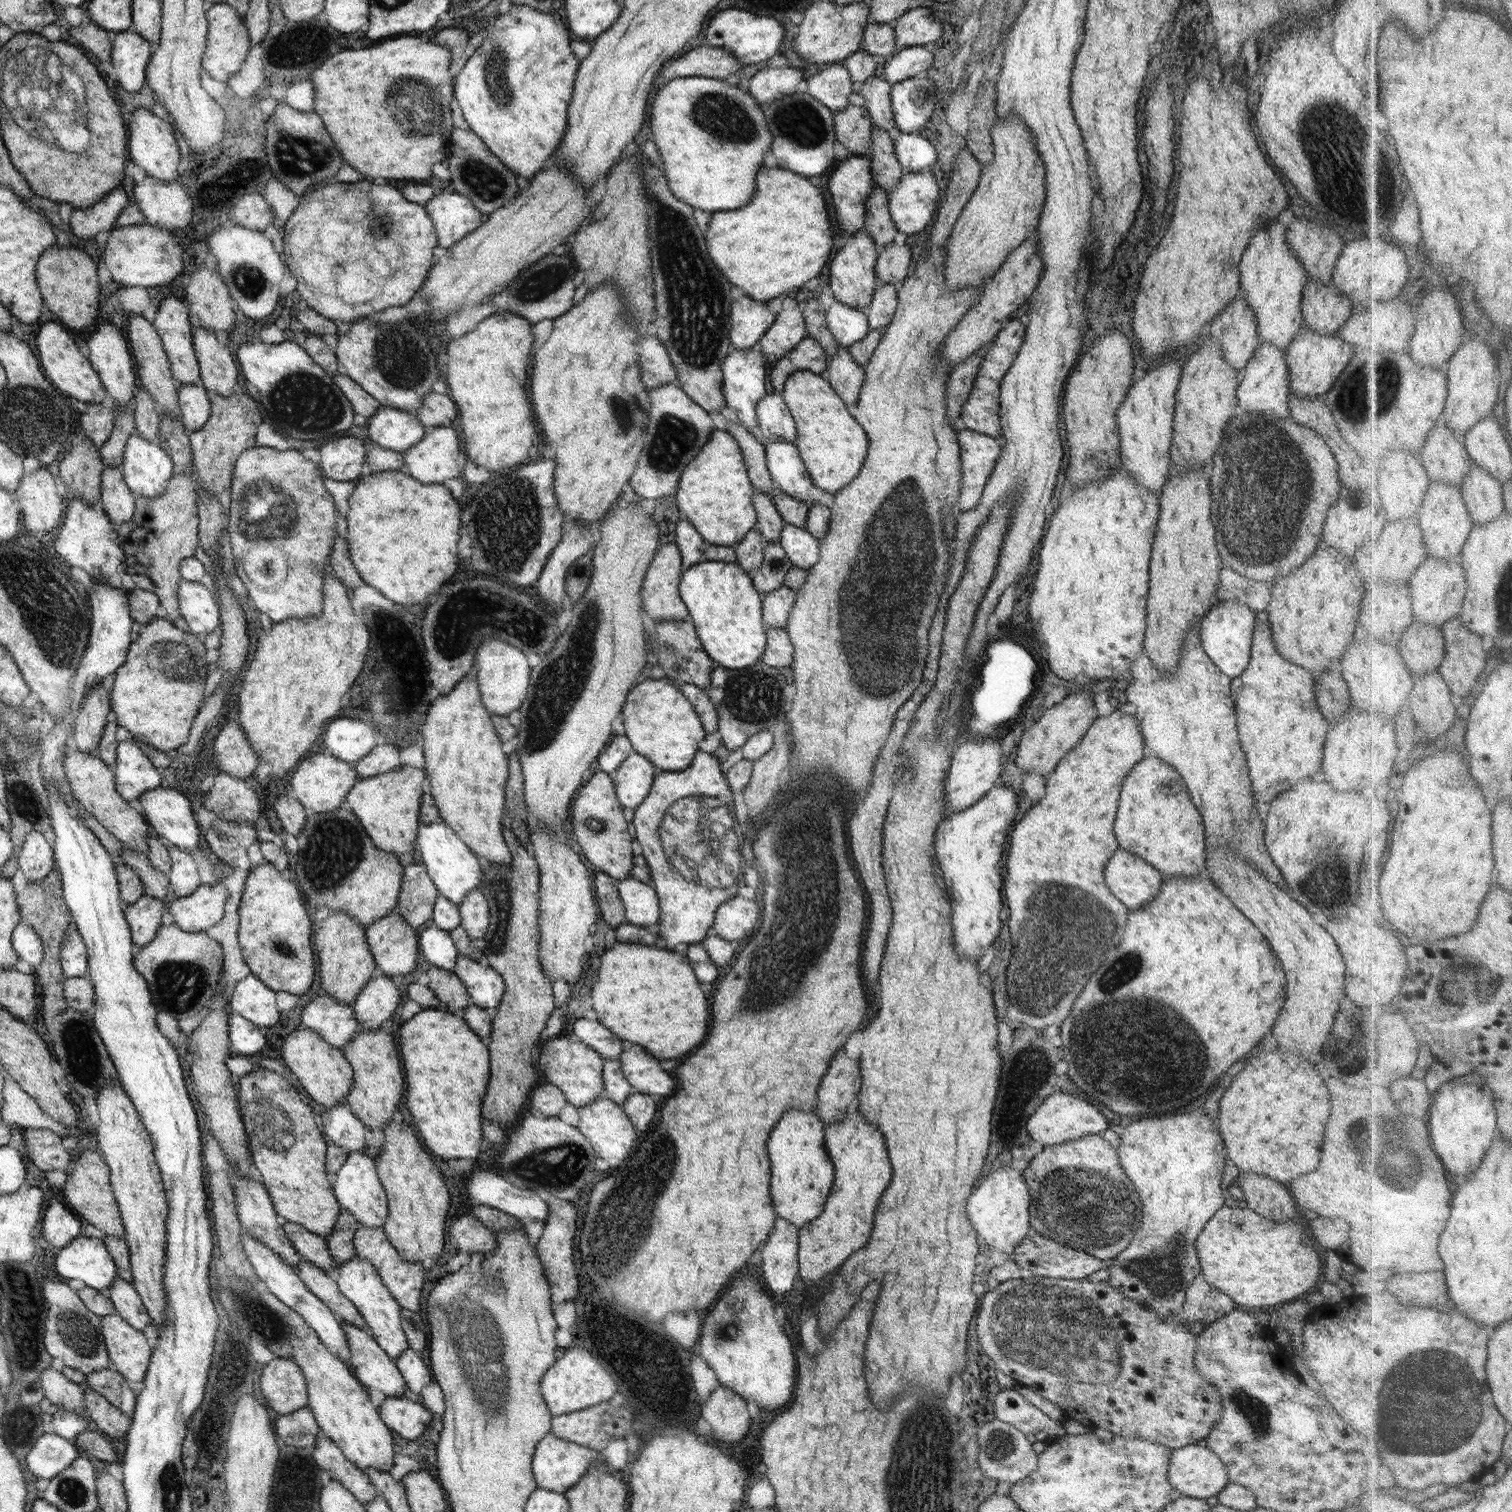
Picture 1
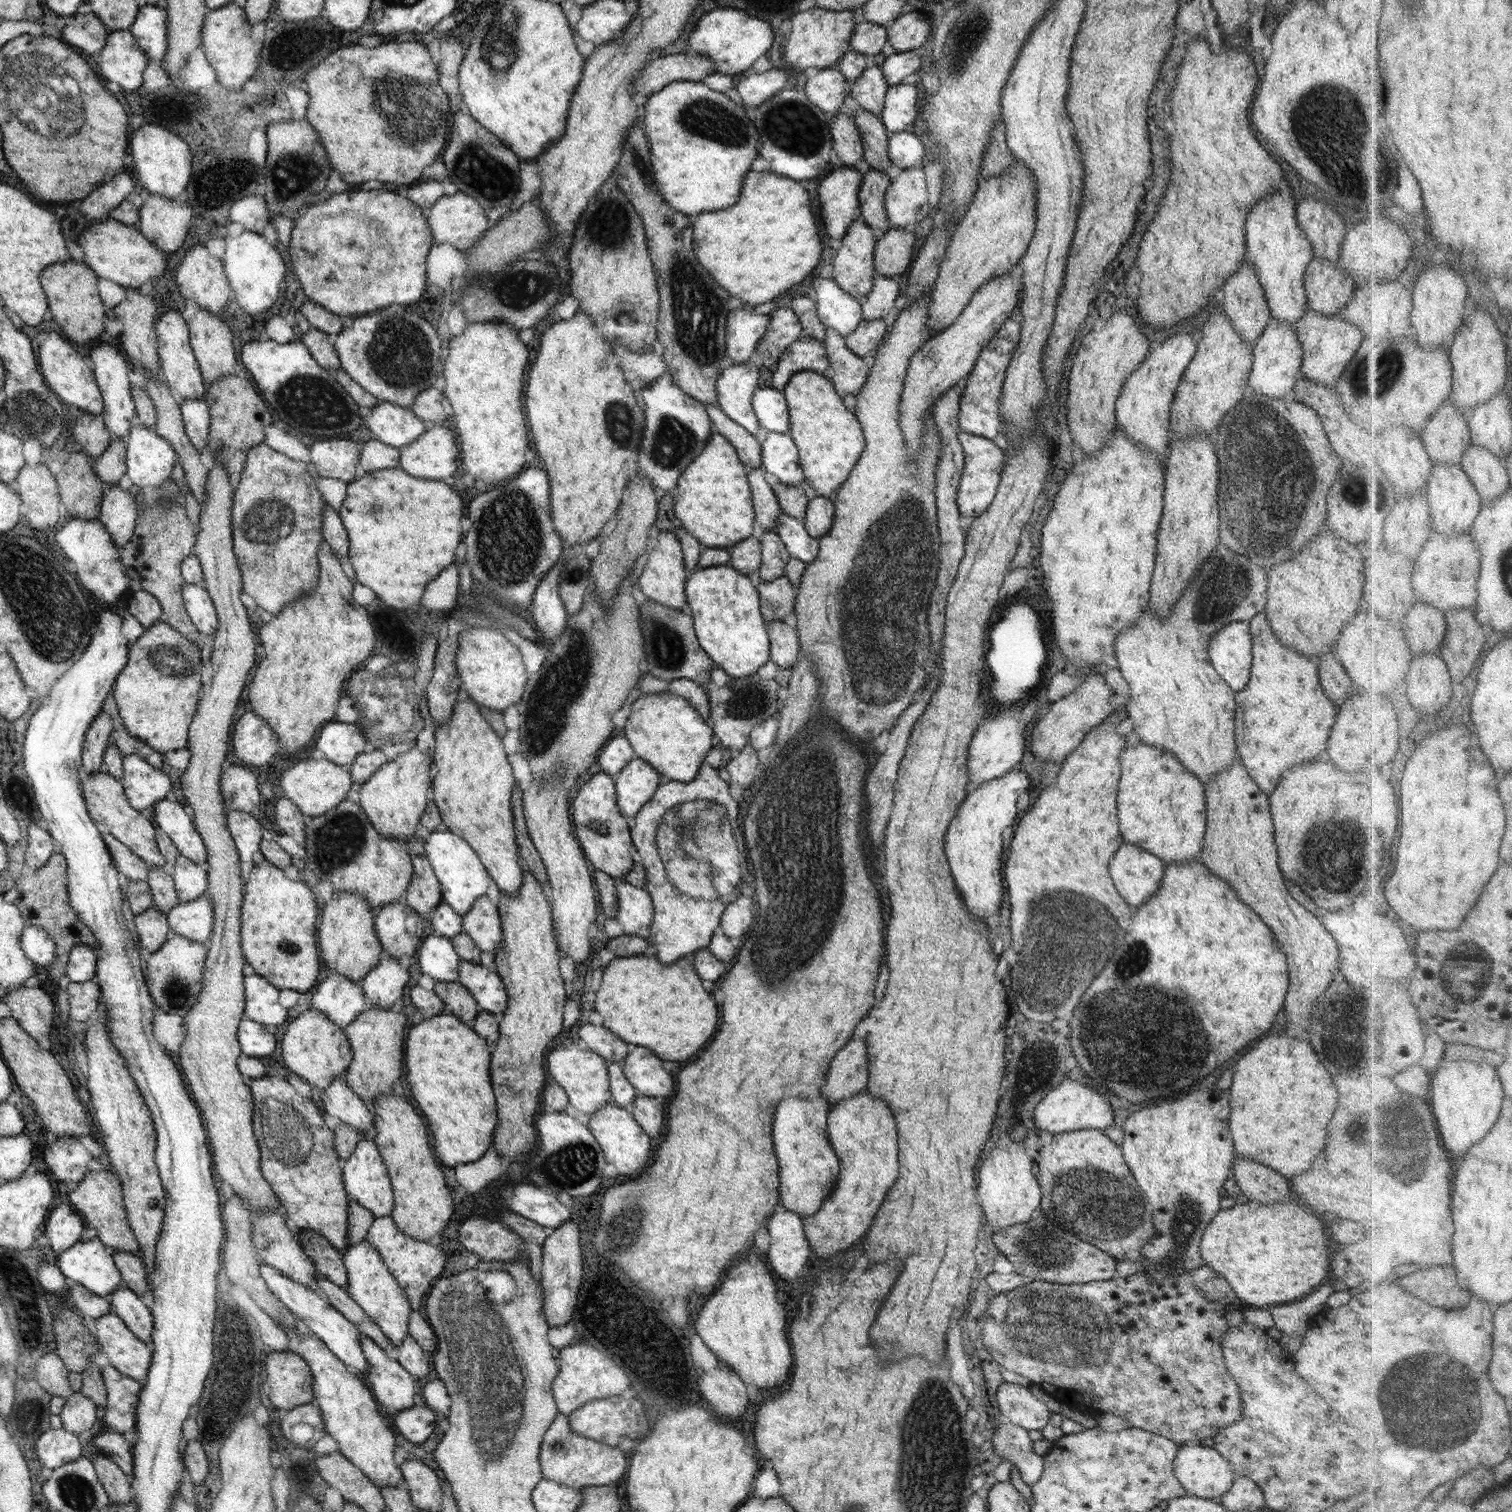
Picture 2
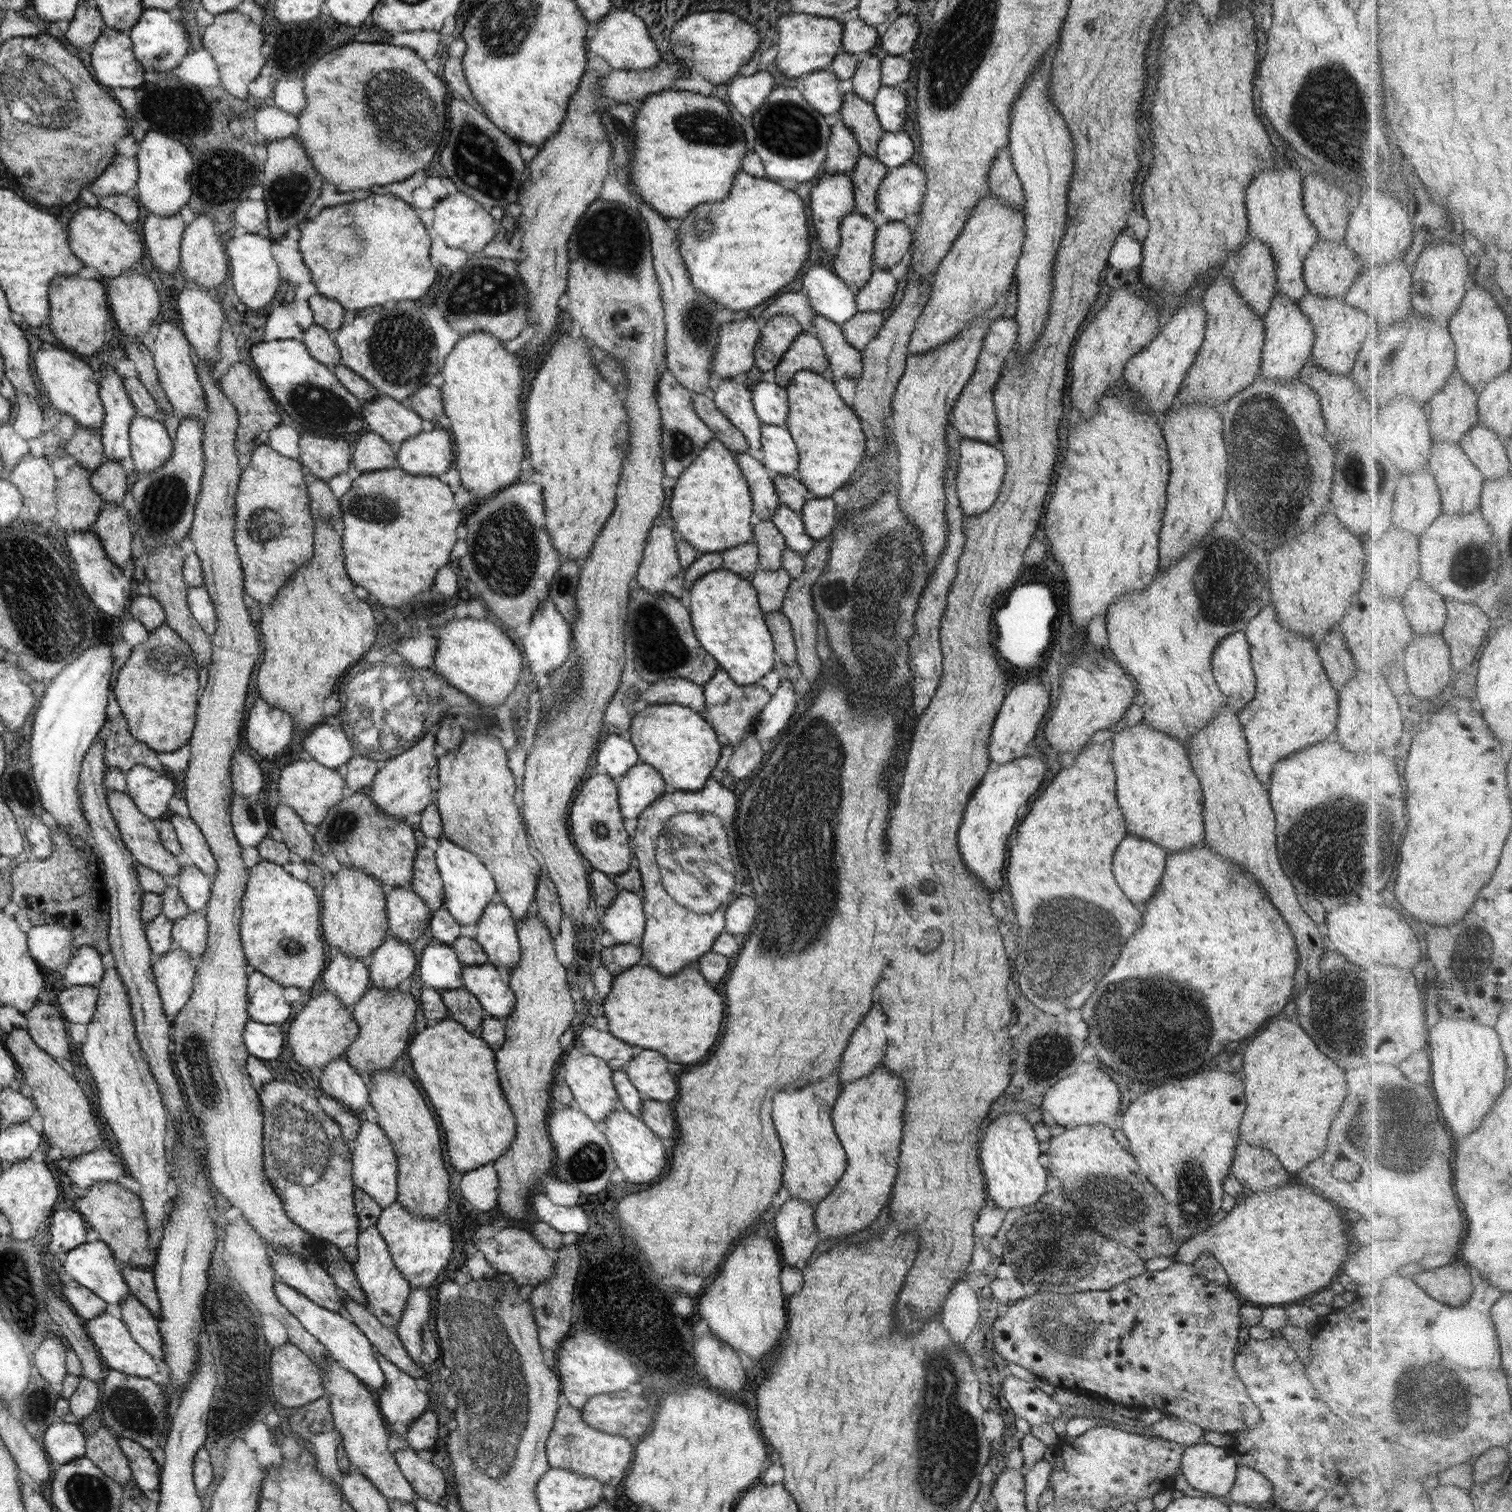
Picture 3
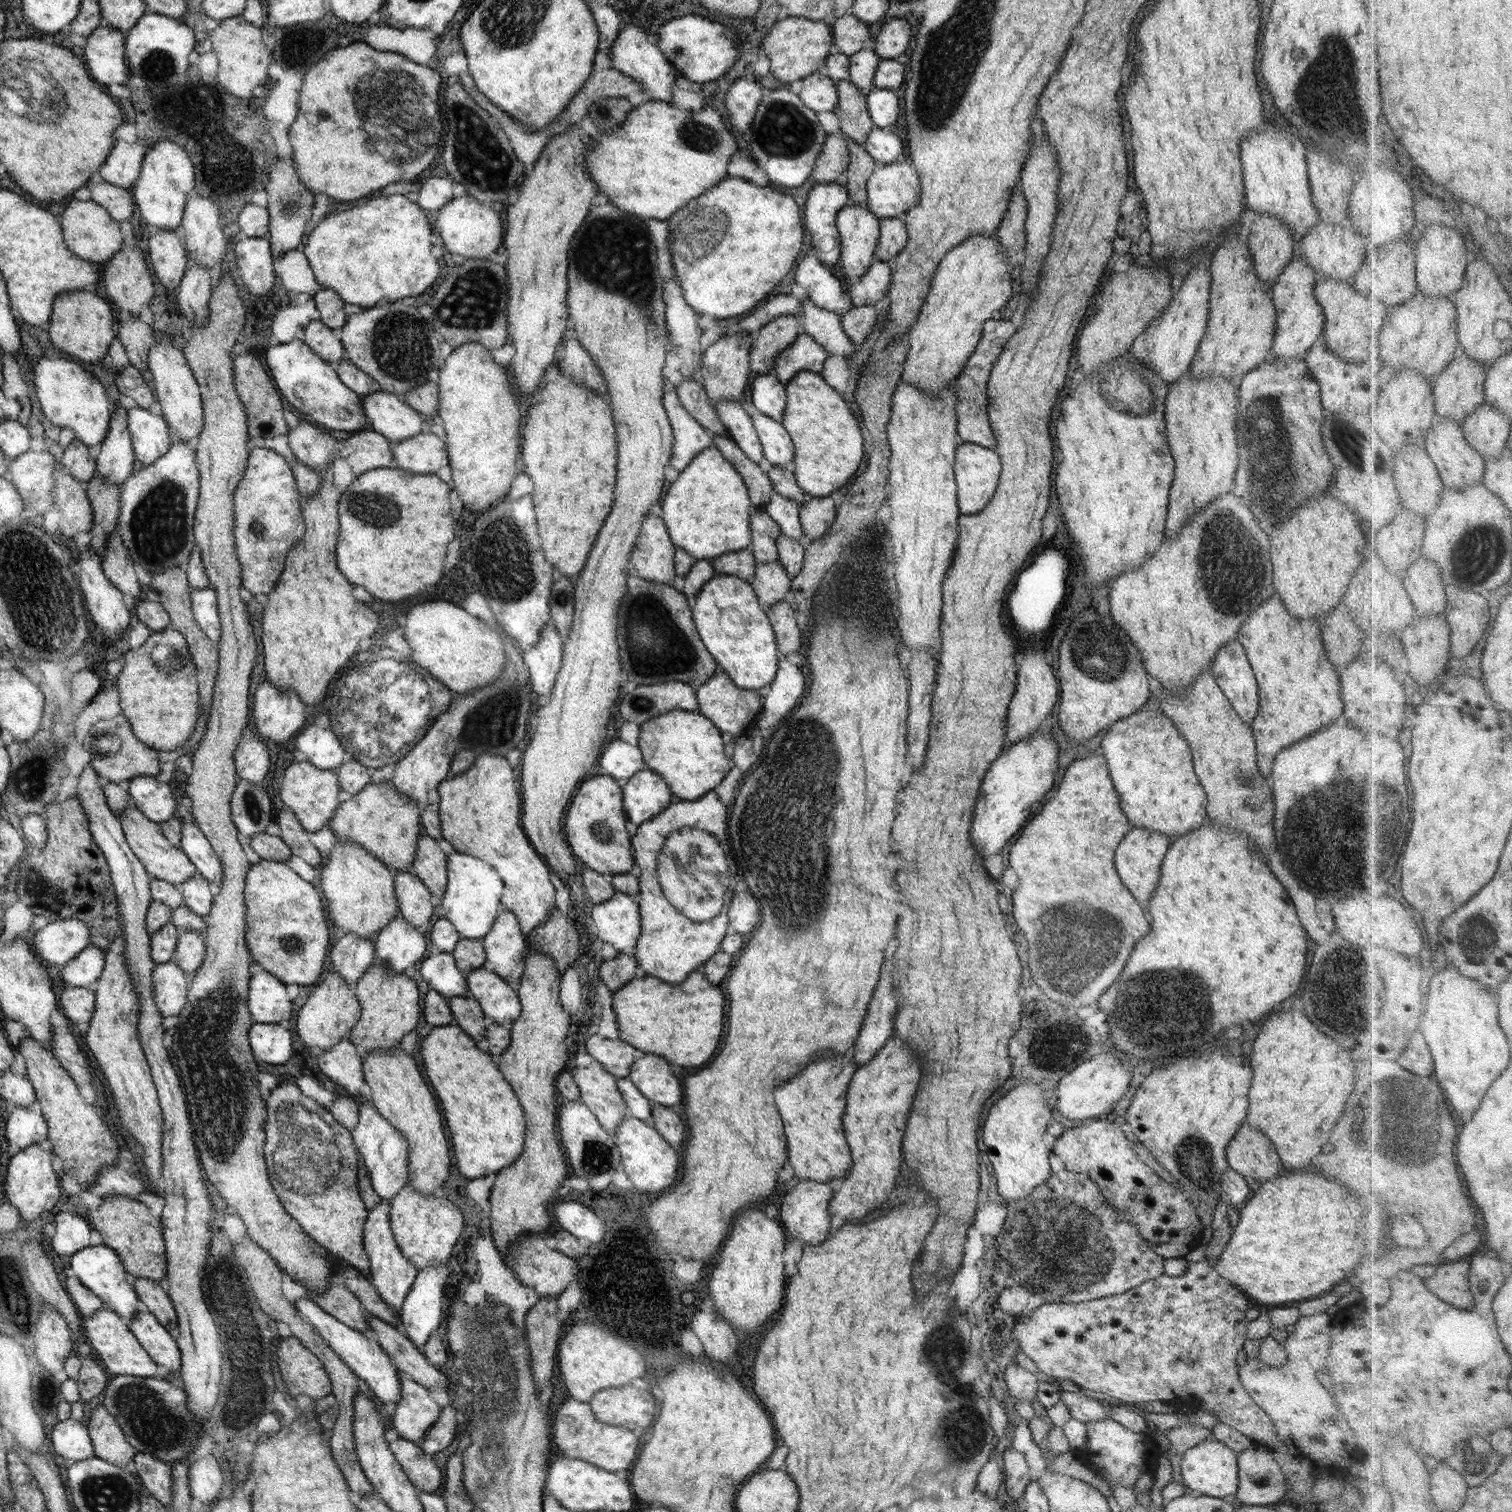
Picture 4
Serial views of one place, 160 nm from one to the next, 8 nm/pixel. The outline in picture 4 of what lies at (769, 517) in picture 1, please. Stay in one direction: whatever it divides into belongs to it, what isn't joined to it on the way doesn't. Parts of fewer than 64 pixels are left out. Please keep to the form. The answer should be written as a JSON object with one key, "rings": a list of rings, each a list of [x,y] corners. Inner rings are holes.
{"rings":[[[714,435],[713,444],[742,476],[751,504],[754,507],[766,506],[774,493],[772,481],[765,473],[766,465],[748,458],[748,455],[729,437]]]}

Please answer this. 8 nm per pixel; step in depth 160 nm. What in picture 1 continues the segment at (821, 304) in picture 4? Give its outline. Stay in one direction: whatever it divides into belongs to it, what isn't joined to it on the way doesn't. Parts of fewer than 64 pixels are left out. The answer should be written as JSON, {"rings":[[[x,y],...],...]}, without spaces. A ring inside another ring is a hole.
{"rings":[[[836,298],[825,315],[830,332],[841,346],[849,347],[863,340],[871,331],[865,311],[846,306],[836,301]]]}

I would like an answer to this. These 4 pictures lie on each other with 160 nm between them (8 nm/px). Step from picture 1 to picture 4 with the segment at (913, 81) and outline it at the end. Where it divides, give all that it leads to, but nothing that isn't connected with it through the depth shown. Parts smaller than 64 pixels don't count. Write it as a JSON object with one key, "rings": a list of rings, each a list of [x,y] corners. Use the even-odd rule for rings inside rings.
{"rings":[[[874,87],[866,98],[867,109],[875,126],[892,129],[900,114],[900,97],[892,90]]]}

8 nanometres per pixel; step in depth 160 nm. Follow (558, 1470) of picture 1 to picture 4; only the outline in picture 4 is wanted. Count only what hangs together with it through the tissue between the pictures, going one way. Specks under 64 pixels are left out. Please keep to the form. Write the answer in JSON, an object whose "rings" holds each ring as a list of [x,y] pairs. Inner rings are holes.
{"rings":[[[570,1397],[556,1410],[555,1438],[556,1448],[563,1457],[579,1458],[606,1472],[626,1472],[631,1468],[638,1454],[639,1432],[621,1426],[610,1426],[596,1419],[588,1402],[578,1402]]]}

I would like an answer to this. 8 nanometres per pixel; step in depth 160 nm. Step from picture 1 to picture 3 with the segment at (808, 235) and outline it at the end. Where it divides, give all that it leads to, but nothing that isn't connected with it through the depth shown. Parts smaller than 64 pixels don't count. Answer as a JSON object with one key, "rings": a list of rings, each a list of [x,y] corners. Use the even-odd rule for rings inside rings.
{"rings":[[[740,172],[732,182],[726,200],[700,204],[684,218],[680,224],[680,252],[696,290],[704,292],[724,308],[742,312],[754,308],[764,300],[778,295],[780,288],[790,284],[808,260],[810,248],[804,202],[798,194],[786,190],[776,181]]]}

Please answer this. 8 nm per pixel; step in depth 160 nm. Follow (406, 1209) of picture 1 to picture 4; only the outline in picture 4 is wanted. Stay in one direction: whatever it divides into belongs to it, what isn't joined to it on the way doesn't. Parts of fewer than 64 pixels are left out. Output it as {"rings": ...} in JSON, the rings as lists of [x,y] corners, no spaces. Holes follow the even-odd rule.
{"rings":[[[401,1048],[396,1050],[373,1050],[363,1059],[363,1075],[372,1092],[372,1102],[384,1119],[408,1140],[410,1161],[408,1162],[408,1187],[420,1192],[420,1195],[432,1195],[432,1192],[446,1182],[450,1176],[450,1146],[446,1132],[442,1130],[442,1114],[430,1086],[426,1084],[420,1068],[411,1054]]]}

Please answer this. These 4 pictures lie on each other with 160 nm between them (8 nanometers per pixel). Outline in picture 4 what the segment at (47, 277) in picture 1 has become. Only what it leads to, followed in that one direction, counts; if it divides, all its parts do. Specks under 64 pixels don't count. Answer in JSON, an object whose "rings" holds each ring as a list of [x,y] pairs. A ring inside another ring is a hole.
{"rings":[[[63,292],[55,300],[51,314],[50,340],[60,350],[68,352],[75,360],[81,362],[98,362],[107,356],[108,347],[114,340],[114,316],[110,304],[104,302],[100,295],[92,292]]]}

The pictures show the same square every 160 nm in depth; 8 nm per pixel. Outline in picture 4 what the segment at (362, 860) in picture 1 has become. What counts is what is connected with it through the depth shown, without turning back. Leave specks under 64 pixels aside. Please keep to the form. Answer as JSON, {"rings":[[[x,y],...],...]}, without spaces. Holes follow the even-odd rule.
{"rings":[[[388,780],[371,784],[355,795],[348,795],[329,823],[336,839],[349,838],[395,872],[406,870],[412,860],[415,860],[420,834],[420,813],[417,802],[396,792],[392,780]]]}

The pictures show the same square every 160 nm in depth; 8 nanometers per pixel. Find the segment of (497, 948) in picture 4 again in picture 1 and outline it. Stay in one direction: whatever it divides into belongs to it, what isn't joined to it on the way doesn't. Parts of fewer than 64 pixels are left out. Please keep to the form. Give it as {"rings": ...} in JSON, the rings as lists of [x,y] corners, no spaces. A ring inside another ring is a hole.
{"rings":[[[471,890],[458,905],[461,926],[473,939],[482,940],[490,926],[488,901],[483,891]]]}

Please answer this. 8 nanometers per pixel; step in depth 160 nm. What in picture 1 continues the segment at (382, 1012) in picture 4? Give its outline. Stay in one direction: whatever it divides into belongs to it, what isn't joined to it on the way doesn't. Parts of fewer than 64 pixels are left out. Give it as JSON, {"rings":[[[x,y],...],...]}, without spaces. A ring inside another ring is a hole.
{"rings":[[[381,1027],[380,1030],[360,1029],[342,1050],[345,1058],[354,1068],[354,1085],[346,1101],[351,1111],[362,1121],[362,1124],[366,1124],[368,1130],[386,1127],[386,1123],[392,1121],[392,1116],[394,1116],[394,1112],[402,1100],[402,1092],[404,1092],[404,1076],[402,1076],[400,1056],[396,1050],[396,1042],[394,1042],[392,1034],[388,1034],[388,1030],[390,1028],[384,1027]]]}

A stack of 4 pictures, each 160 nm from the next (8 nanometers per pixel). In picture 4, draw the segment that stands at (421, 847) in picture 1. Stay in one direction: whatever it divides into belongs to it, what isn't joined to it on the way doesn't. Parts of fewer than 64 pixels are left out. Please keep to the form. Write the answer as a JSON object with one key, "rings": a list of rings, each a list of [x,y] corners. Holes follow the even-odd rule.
{"rings":[[[458,851],[447,856],[447,890],[440,899],[441,914],[452,922],[461,938],[481,941],[491,932],[496,917],[503,912],[505,906],[500,904],[500,896],[506,888],[499,871],[490,863],[475,856],[466,856]]]}

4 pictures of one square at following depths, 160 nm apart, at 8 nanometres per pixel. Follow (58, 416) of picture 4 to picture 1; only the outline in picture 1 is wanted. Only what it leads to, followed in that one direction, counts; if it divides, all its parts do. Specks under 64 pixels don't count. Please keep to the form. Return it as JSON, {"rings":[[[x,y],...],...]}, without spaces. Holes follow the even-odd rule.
{"rings":[[[57,321],[43,323],[38,330],[35,345],[45,374],[58,390],[89,404],[100,403],[106,398],[106,387],[103,385],[99,371],[90,366],[89,358],[80,354],[78,346],[72,340],[72,334],[62,324],[58,324]]]}

